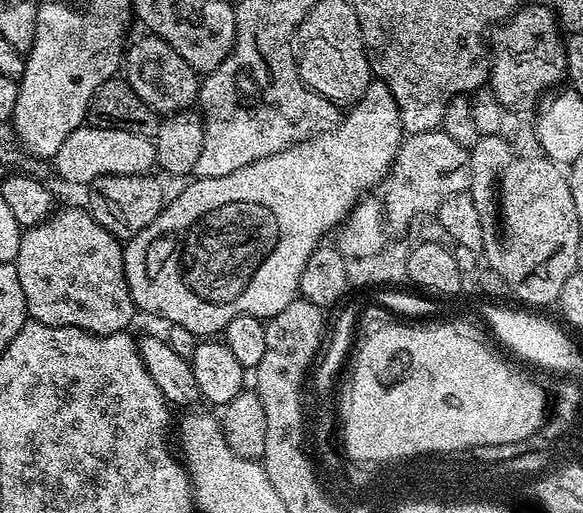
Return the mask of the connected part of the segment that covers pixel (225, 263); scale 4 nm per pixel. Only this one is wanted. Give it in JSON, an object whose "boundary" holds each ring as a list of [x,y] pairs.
{"boundary":[[[378,79],[370,81],[365,93],[347,111],[349,113],[343,114],[340,124],[331,129],[325,129],[324,132],[299,141],[297,145],[286,147],[274,155],[266,155],[238,171],[230,171],[230,175],[196,177],[173,201],[171,198],[157,218],[123,246],[124,274],[137,310],[144,312],[145,309],[146,312],[153,313],[156,317],[165,317],[166,320],[181,325],[186,332],[197,333],[197,338],[204,339],[209,335],[219,334],[238,315],[254,315],[267,319],[278,315],[278,311],[290,307],[290,303],[297,300],[300,291],[300,276],[302,267],[306,267],[306,259],[310,259],[316,246],[325,240],[324,233],[330,232],[332,228],[333,232],[347,218],[348,214],[353,212],[354,206],[361,200],[360,193],[374,188],[376,184],[377,188],[387,178],[400,142],[405,136],[404,129],[400,126],[398,103],[394,103],[394,95],[390,95],[390,87],[386,87]]]}

